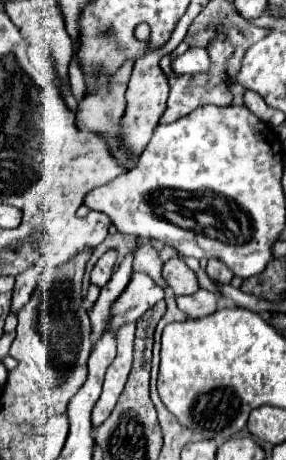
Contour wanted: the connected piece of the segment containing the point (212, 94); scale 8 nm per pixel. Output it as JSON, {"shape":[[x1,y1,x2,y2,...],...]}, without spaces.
{"shape":[[217,31,215,37,207,43,207,53,211,55,211,67,205,73,195,73,195,75,167,75,169,79,169,99,167,99,167,109,161,117,161,125,173,123,179,117,191,113,193,109,201,107,201,105,231,105,231,91,229,91,229,73,227,73,227,61,233,55,233,45,229,41,229,37,223,31]]}

